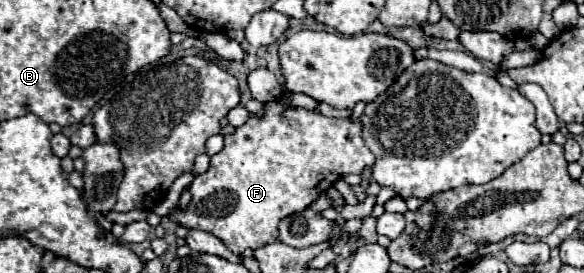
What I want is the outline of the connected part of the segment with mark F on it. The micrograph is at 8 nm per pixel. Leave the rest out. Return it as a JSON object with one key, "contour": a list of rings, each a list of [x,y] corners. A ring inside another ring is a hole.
{"contour":[[[284,99],[270,101],[264,107],[266,113],[262,119],[250,117],[232,135],[226,135],[226,145],[212,157],[210,169],[192,181],[190,205],[186,209],[176,207],[168,213],[170,221],[176,225],[216,235],[236,255],[242,255],[246,249],[274,243],[278,237],[278,223],[284,217],[304,211],[322,191],[334,185],[338,177],[346,173],[362,173],[362,169],[372,167],[376,159],[362,141],[360,123],[352,123],[350,119],[330,119],[300,107],[286,107]]]}

